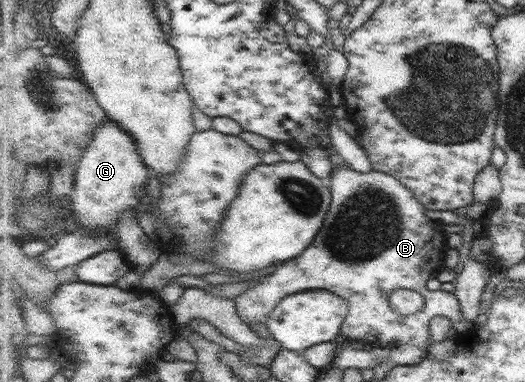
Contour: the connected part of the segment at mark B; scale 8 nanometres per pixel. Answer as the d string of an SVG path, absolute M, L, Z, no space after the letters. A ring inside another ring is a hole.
M351 166L335 170L332 181L334 201L332 212L328 215L321 237L313 243L313 249L307 249L295 260L281 264L271 277L263 279L263 283L251 287L236 298L238 310L245 323L257 327L257 323L267 324L270 315L279 307L287 296L307 289L328 289L338 293L350 303L350 315L342 327L342 335L351 340L363 340L374 346L396 347L400 344L413 344L426 351L434 346L431 337L432 321L437 316L448 316L452 319L452 327L462 336L469 336L474 328L471 320L465 319L461 311L460 301L456 295L443 290L431 291L429 281L445 270L445 245L443 224L431 219L427 207L415 197L398 177L379 170L367 173L356 171ZM398 289L420 291L427 298L427 307L415 315L399 313L391 303L391 296Z

